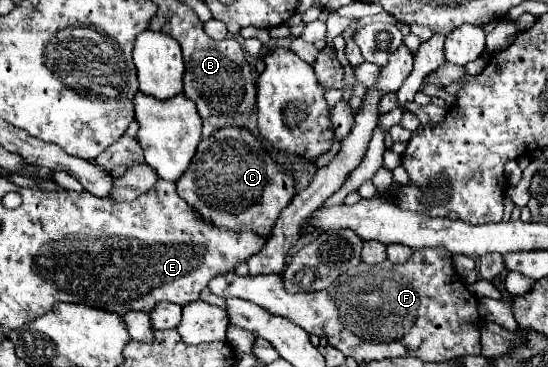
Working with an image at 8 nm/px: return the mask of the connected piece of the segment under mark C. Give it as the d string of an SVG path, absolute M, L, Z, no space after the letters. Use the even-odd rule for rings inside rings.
M226 126L202 138L186 174L178 178L176 190L214 226L230 230L250 228L262 236L272 232L280 210L296 194L292 172L274 164L262 142L248 128L240 126Z

